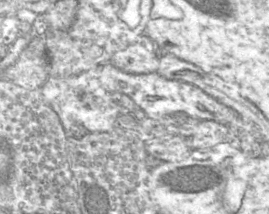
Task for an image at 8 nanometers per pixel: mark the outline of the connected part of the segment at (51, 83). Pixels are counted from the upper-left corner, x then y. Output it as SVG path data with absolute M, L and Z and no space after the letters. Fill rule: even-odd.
M111 63L101 64L91 70L65 78L49 76L40 88L41 94L50 107L57 113L66 133L77 122L77 108L84 94L104 90L128 95L147 117L159 119L164 116L183 112L198 120L210 120L228 125L237 115L232 109L206 94L195 85L169 80L157 73L132 74L124 72Z

